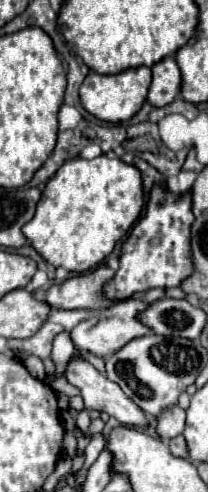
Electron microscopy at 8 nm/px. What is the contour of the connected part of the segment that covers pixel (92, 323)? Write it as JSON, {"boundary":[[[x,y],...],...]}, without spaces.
{"boundary":[[[127,299],[127,301],[119,301],[107,309],[101,309],[97,311],[93,317],[81,321],[79,325],[75,325],[71,329],[71,339],[75,343],[75,347],[79,351],[87,351],[87,353],[93,353],[97,357],[111,357],[115,351],[119,351],[123,345],[127,345],[131,339],[135,337],[141,337],[145,335],[149,329],[137,319],[137,313],[143,311],[147,307],[147,303],[143,301],[133,301],[133,299]]]}

